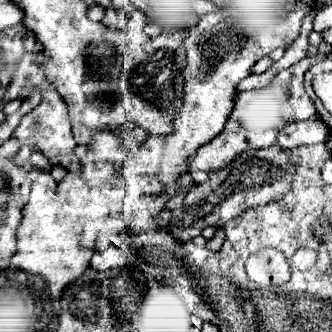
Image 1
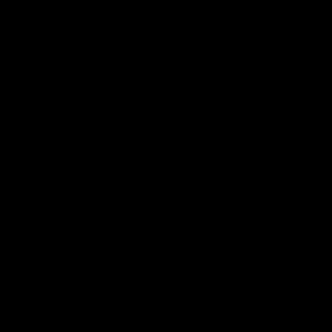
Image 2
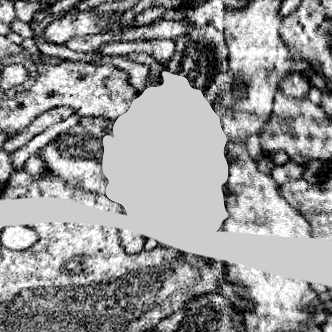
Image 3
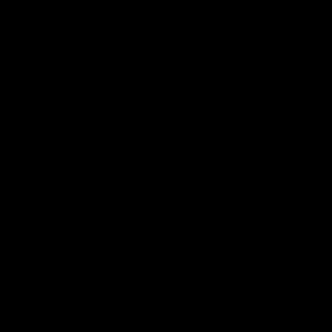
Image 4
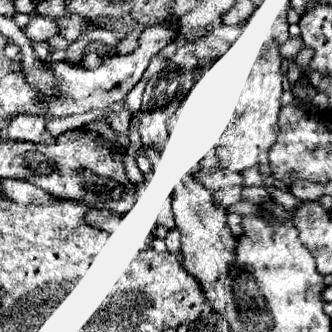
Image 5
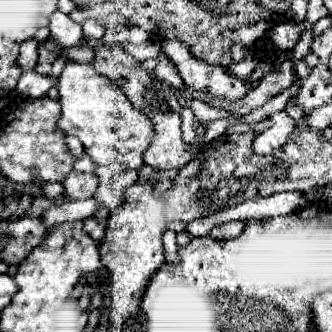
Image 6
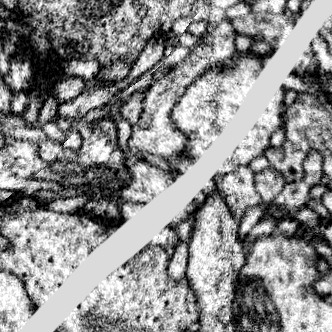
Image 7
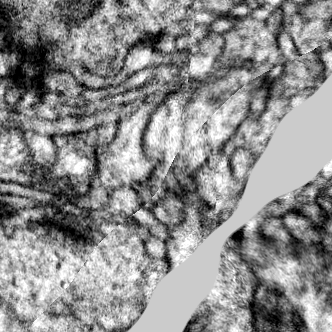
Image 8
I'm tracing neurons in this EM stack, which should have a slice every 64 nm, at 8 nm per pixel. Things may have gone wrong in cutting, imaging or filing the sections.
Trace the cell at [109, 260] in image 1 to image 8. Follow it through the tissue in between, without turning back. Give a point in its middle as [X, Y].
[99, 272]

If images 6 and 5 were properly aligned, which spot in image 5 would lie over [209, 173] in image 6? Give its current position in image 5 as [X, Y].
[113, 168]

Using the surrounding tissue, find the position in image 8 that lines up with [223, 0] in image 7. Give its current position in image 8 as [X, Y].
[206, 15]

